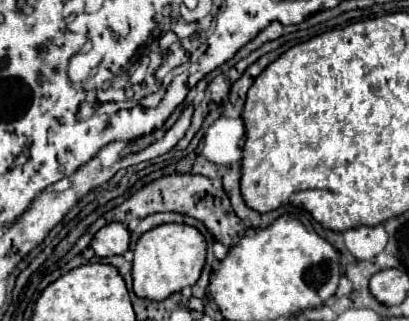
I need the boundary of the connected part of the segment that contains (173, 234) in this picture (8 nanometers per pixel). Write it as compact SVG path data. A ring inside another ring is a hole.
M159 225L143 233L135 245L133 257L133 291L141 299L165 301L169 295L179 293L183 287L197 283L205 265L207 243L195 227L187 225Z

